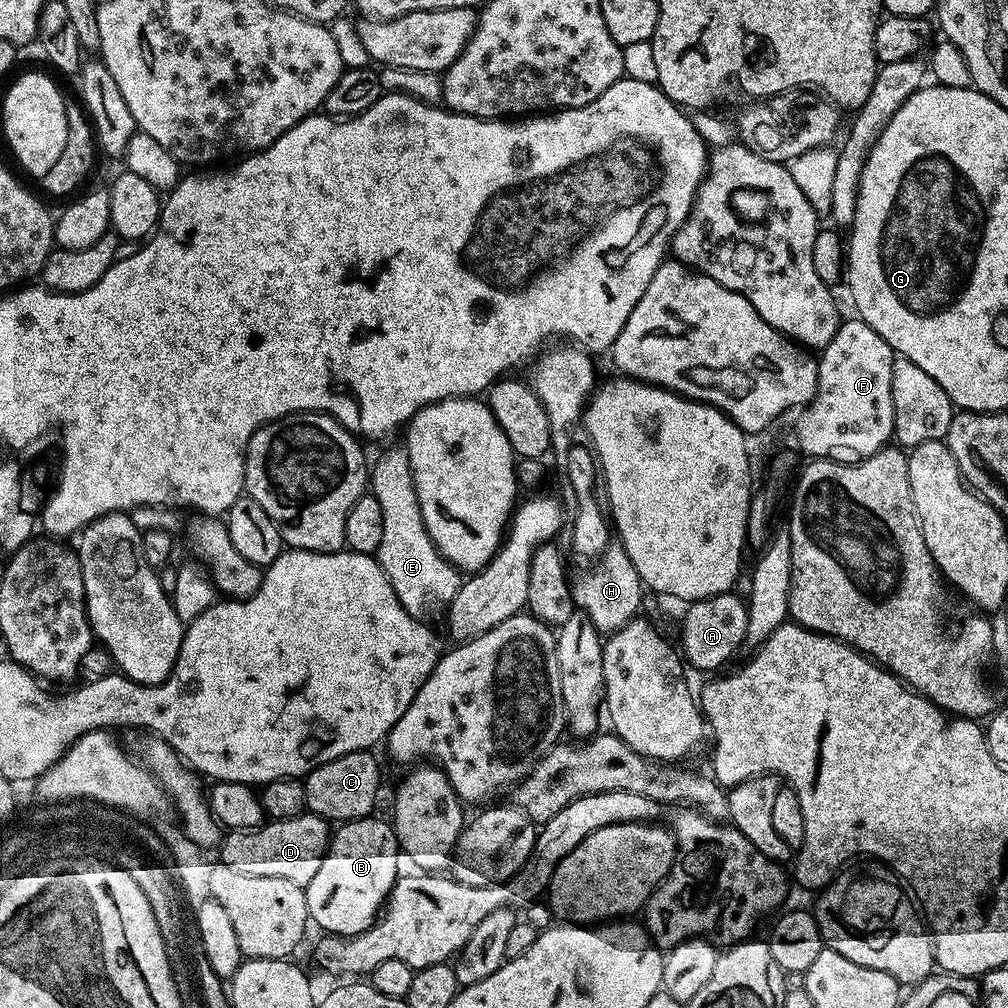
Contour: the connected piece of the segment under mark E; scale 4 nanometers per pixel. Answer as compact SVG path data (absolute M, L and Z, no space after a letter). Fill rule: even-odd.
M407 447L388 448L376 461L371 461L370 494L374 498L378 498L378 503L382 506L382 542L378 553L382 570L386 574L386 578L390 578L390 586L394 586L394 594L398 594L406 611L417 618L429 618L428 616L435 614L436 608L443 609L451 604L454 594L458 594L460 589L462 573L436 549L435 542L430 538L430 534L422 522L422 514L412 481L412 472L408 468Z

